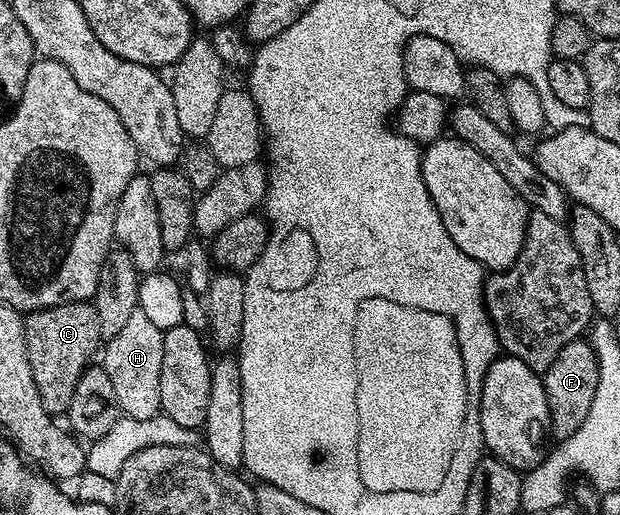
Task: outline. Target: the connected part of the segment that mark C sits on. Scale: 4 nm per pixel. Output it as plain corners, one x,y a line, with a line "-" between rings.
72,301
66,305
56,305
50,309
41,309
37,313
28,314
24,322
27,359
31,363
31,375
35,379
35,387
39,387
39,399
43,399
43,407
50,415
68,414
71,395
75,395
75,383
79,383
83,371
89,368
103,341
99,331
97,309
89,301

